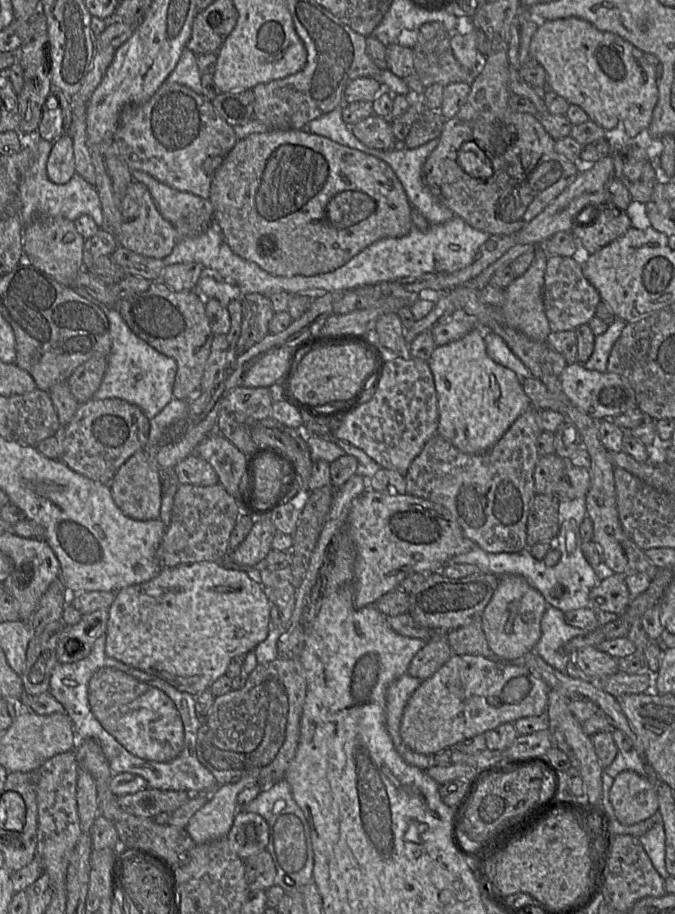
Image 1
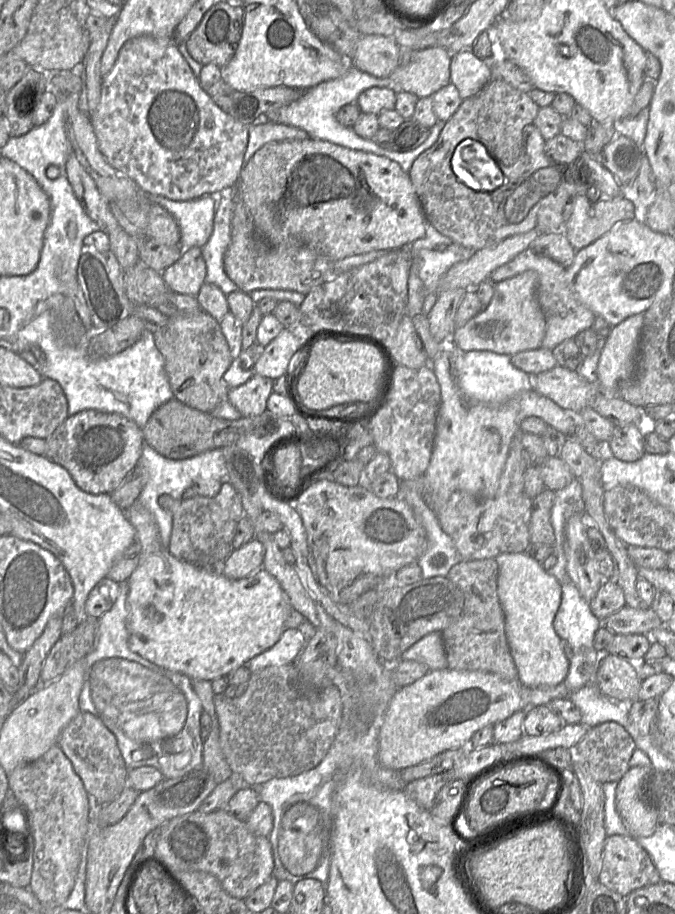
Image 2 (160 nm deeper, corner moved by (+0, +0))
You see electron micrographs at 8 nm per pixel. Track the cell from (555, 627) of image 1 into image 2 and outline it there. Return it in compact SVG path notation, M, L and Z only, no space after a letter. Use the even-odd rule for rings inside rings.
M572 581L562 585L562 598L555 615L553 627L559 638L564 642L564 651L569 660L569 669L563 683L570 693L575 692L589 683L595 683L595 674L601 654L595 650L593 639L601 627L602 620L592 614L589 603L585 601Z

